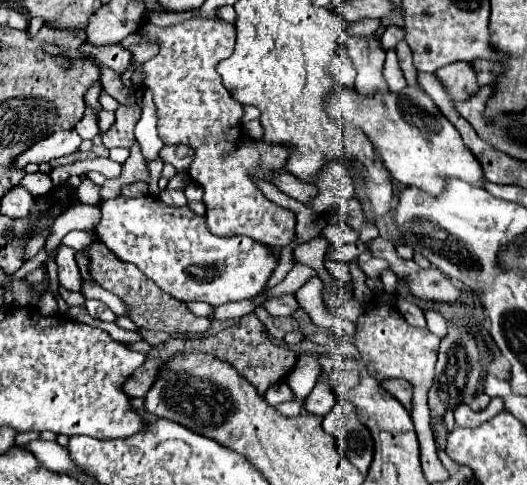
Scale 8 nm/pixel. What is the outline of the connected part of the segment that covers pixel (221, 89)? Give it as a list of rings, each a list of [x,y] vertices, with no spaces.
[[[189,18],[175,26],[157,26],[145,22],[135,32],[145,38],[149,44],[159,46],[159,54],[141,64],[143,86],[153,92],[153,102],[157,106],[157,132],[165,146],[185,144],[195,150],[193,162],[189,164],[189,176],[203,188],[203,202],[207,206],[207,226],[217,236],[235,236],[245,234],[253,240],[269,246],[283,248],[293,242],[295,234],[295,212],[277,206],[267,200],[259,190],[257,180],[271,182],[275,174],[283,174],[287,156],[291,156],[291,148],[283,144],[269,144],[265,140],[247,140],[241,128],[243,104],[231,98],[227,88],[221,84],[221,76],[215,72],[215,66],[233,54],[233,46],[237,40],[235,24],[225,20],[207,20],[207,18]]]

